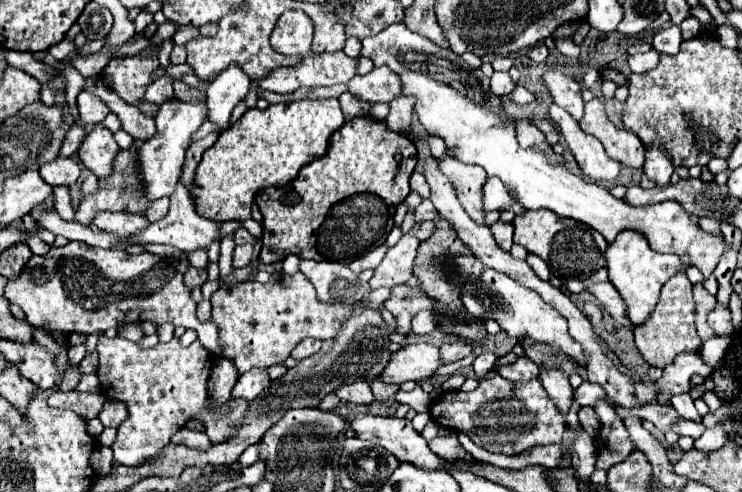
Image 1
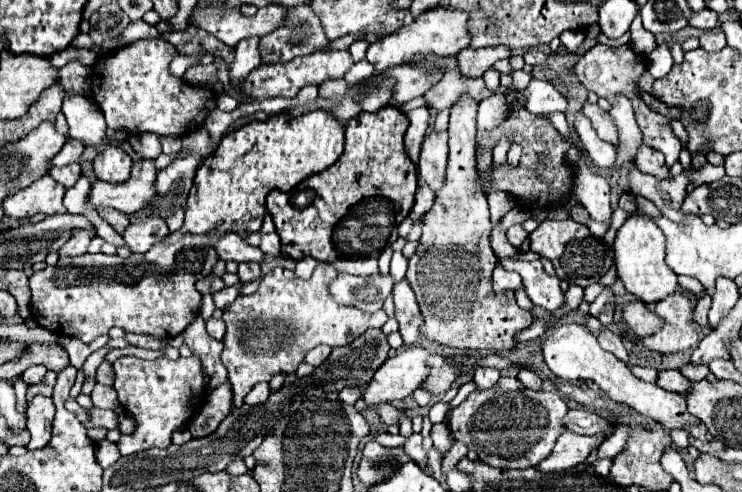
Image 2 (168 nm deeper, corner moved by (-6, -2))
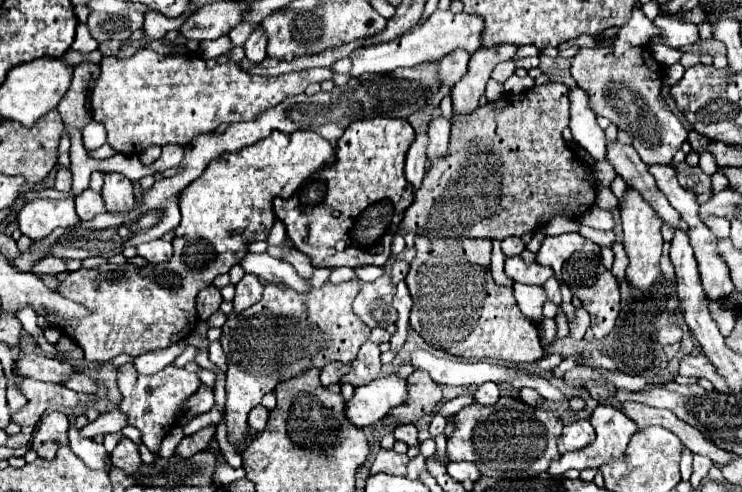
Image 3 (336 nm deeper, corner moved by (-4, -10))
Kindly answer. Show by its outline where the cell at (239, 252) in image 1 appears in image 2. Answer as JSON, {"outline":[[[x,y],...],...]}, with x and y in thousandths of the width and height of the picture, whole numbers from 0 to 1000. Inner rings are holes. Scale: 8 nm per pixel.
{"outline":[[[332,530],[332,535],[321,535],[321,563],[326,575],[334,575],[334,571],[342,571],[350,563],[350,539],[348,535],[340,535],[340,530]]]}

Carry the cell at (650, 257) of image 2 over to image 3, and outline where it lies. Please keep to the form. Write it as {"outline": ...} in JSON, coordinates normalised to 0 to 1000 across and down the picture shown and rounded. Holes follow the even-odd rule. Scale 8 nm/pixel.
{"outline":[[[844,380],[844,392],[836,409],[836,433],[838,433],[838,461],[841,461],[841,502],[849,526],[849,539],[844,547],[844,563],[846,571],[857,583],[871,591],[889,559],[889,518],[892,518],[892,457],[895,449],[887,441],[887,433],[879,425],[879,417],[854,384],[854,380]]]}

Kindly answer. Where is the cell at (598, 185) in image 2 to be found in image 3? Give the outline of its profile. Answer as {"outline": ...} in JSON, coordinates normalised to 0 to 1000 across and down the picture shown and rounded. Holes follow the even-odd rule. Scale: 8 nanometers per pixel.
{"outline":[[[833,494],[825,502],[825,510],[827,510],[827,518],[830,518],[830,526],[827,526],[827,539],[825,539],[825,559],[827,559],[827,563],[830,563],[830,571],[836,575],[836,571],[841,571],[841,563],[844,563],[846,518],[844,518],[841,502],[838,502],[838,498],[833,498]]]}

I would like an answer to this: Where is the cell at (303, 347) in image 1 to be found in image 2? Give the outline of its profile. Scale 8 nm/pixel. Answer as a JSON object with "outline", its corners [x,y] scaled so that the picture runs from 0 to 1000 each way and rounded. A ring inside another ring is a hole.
{"outline":[[[429,701],[429,705],[423,705],[420,713],[412,717],[410,734],[418,738],[420,746],[429,746],[429,742],[431,742],[442,722],[445,722],[445,713],[447,713],[447,705],[442,705],[442,701]]]}

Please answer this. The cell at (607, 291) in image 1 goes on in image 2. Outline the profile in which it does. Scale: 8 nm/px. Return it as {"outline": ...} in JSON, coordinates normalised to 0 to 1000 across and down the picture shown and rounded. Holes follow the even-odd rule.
{"outline":[[[863,612],[841,616],[838,644],[860,685],[879,681],[879,673],[884,673],[884,665],[889,665],[889,648],[884,648],[884,640],[879,640],[879,628]]]}

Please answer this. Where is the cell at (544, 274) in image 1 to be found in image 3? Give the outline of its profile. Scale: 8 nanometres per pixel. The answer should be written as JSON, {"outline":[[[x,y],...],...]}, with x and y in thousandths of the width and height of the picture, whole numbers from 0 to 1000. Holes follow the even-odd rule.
{"outline":[[[706,506],[701,518],[682,526],[682,559],[695,575],[733,579],[747,559],[747,551],[741,543],[722,535],[722,518]]]}

